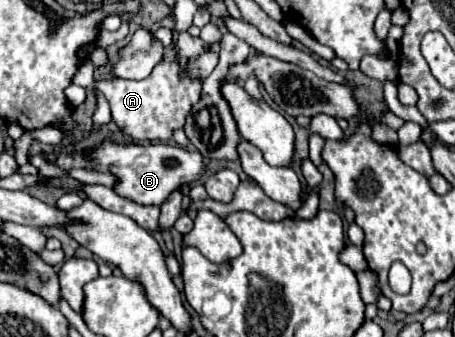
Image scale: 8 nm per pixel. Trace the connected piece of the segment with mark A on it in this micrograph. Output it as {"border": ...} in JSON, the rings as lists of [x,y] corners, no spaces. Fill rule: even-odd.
{"border":[[[173,43],[165,47],[163,59],[157,63],[157,67],[151,71],[151,75],[143,81],[129,81],[129,79],[107,79],[99,81],[97,89],[105,95],[111,107],[111,117],[121,129],[123,135],[131,137],[133,141],[159,141],[165,143],[173,137],[175,129],[183,129],[185,119],[193,105],[201,97],[201,79],[191,77],[189,71],[179,71],[179,57],[173,49]]]}

